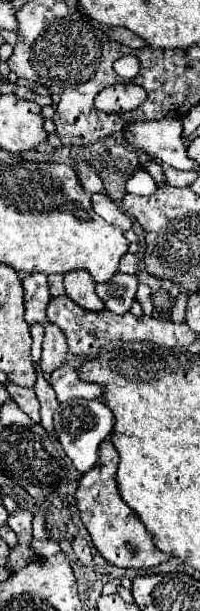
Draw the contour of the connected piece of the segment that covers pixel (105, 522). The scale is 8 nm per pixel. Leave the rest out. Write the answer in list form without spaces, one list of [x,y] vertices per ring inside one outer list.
[[[107,438],[99,448],[99,466],[85,472],[79,480],[79,488],[75,494],[77,508],[81,512],[81,520],[85,528],[91,534],[91,540],[95,548],[101,552],[101,556],[119,568],[153,568],[157,564],[163,564],[171,560],[171,554],[165,554],[157,550],[153,544],[151,534],[143,526],[143,522],[137,518],[137,514],[123,502],[119,490],[117,490],[117,466],[119,466],[119,454],[113,446],[113,442]]]

